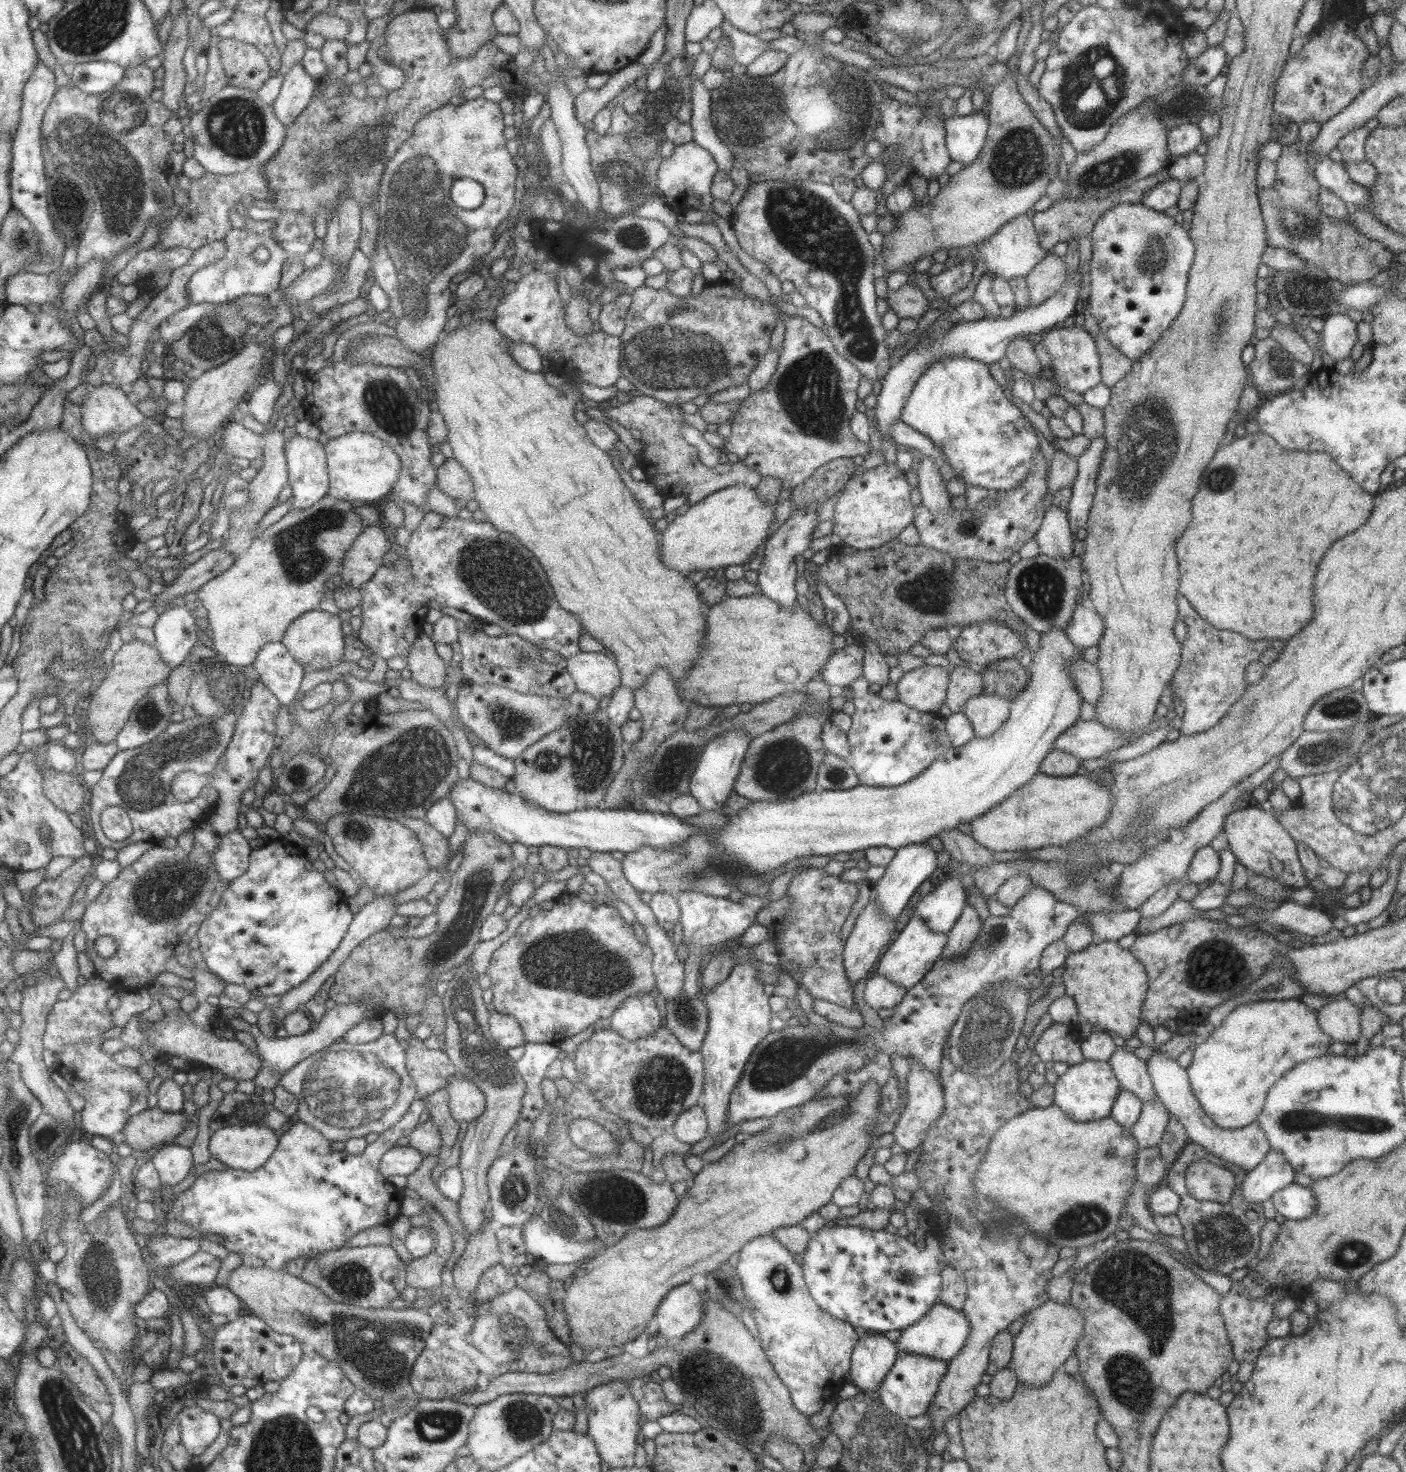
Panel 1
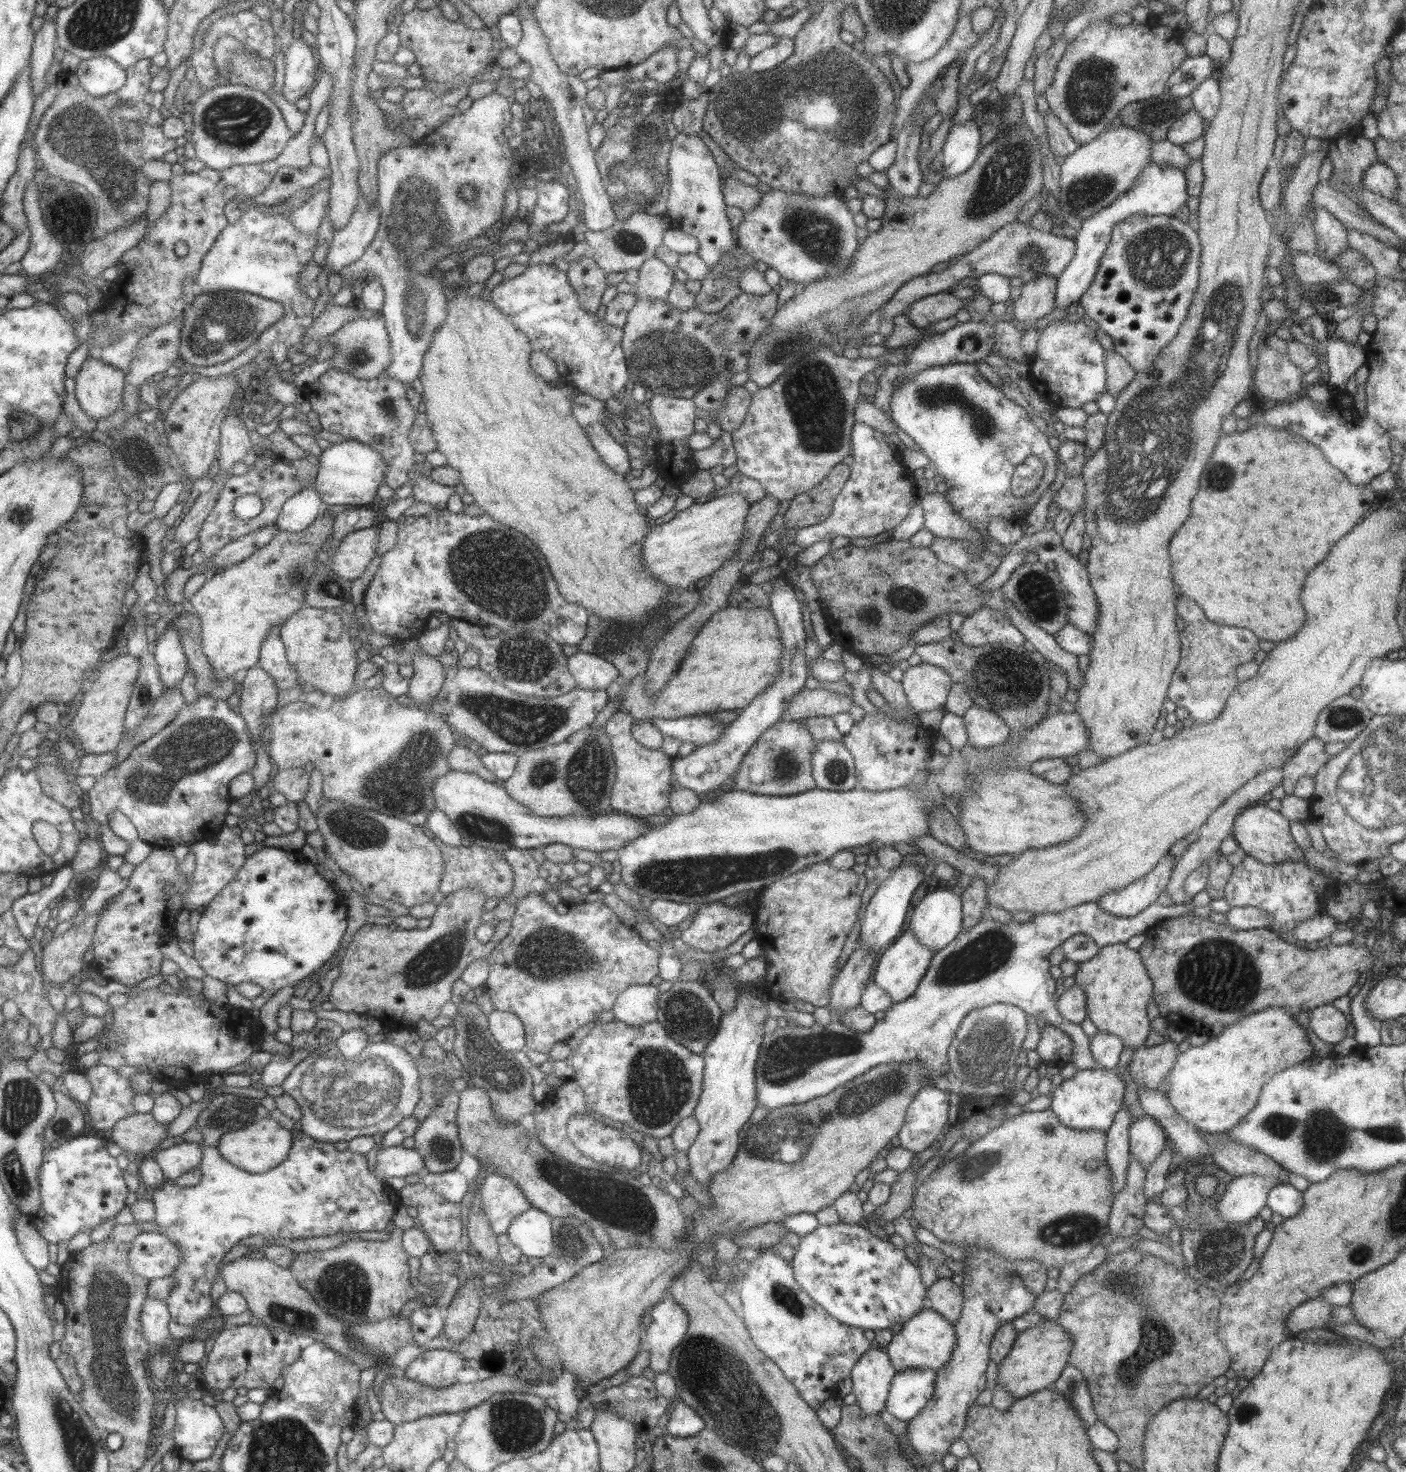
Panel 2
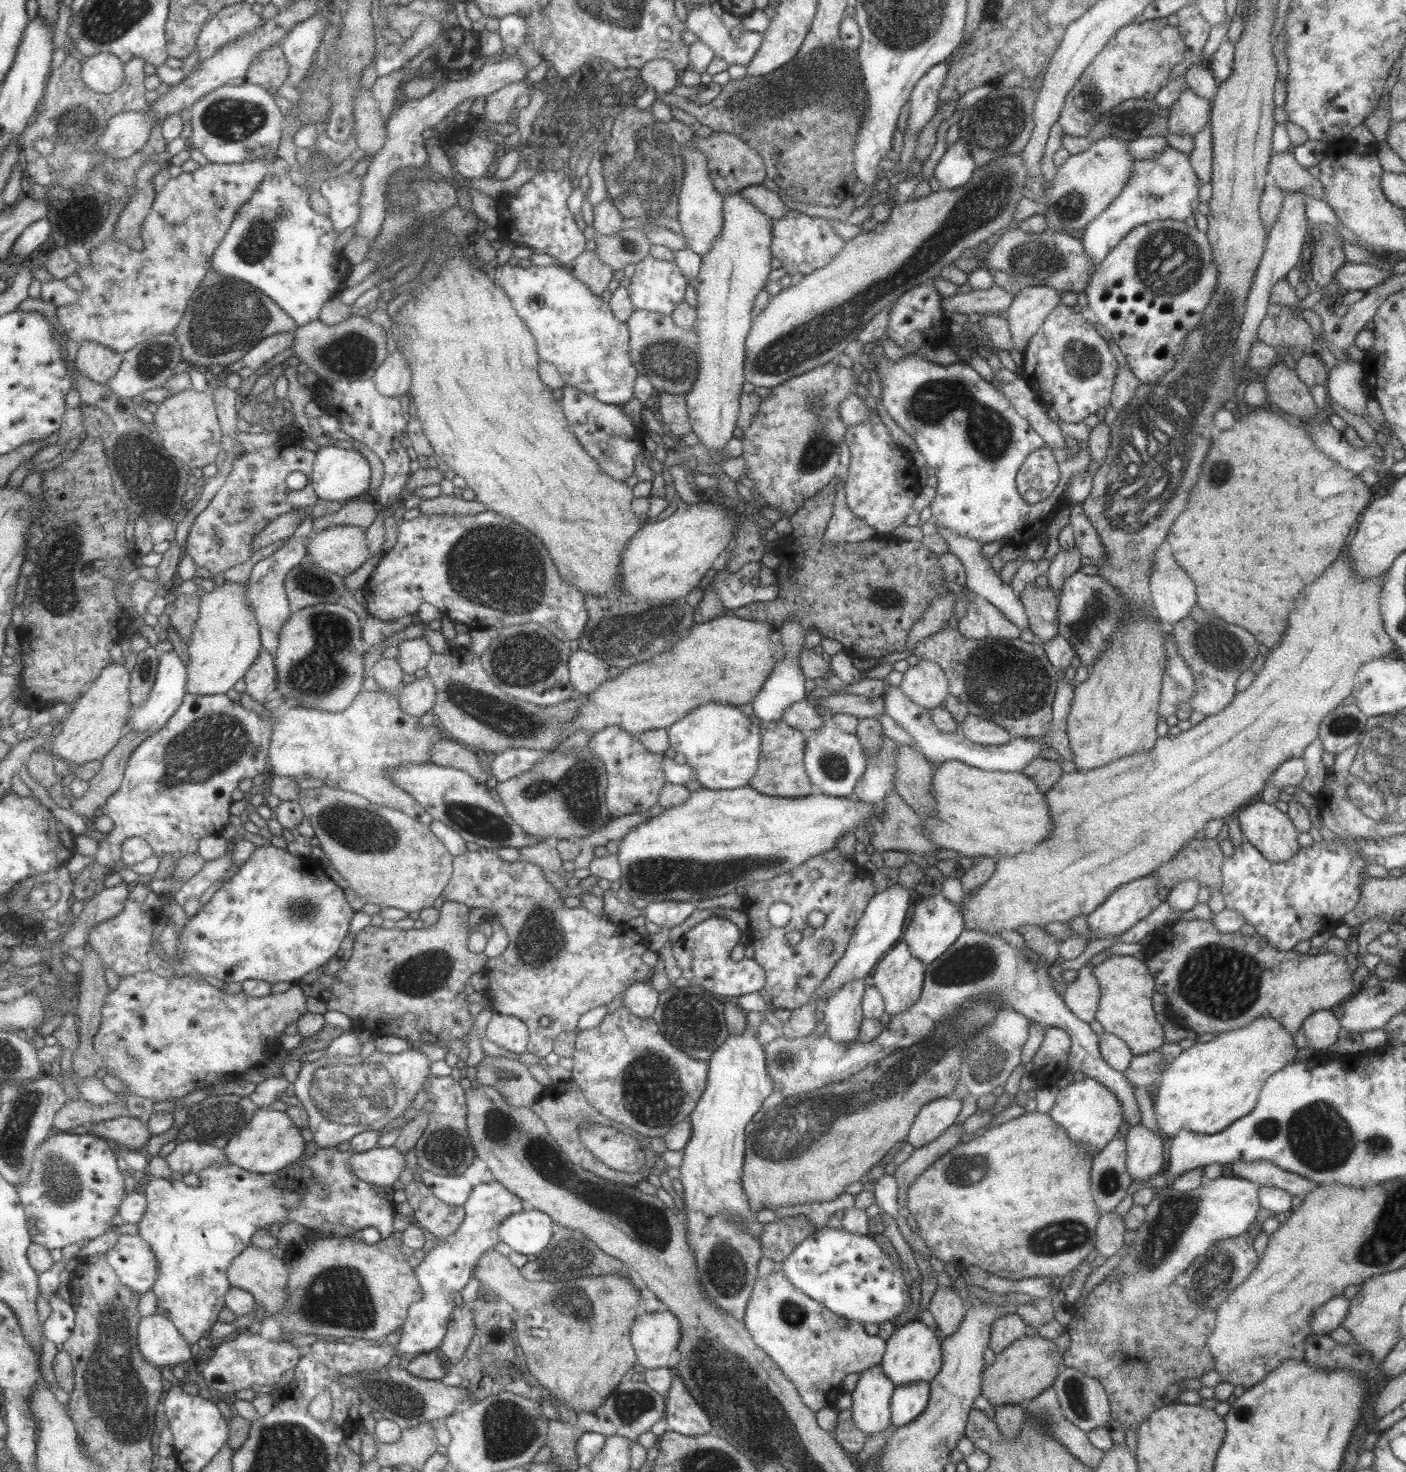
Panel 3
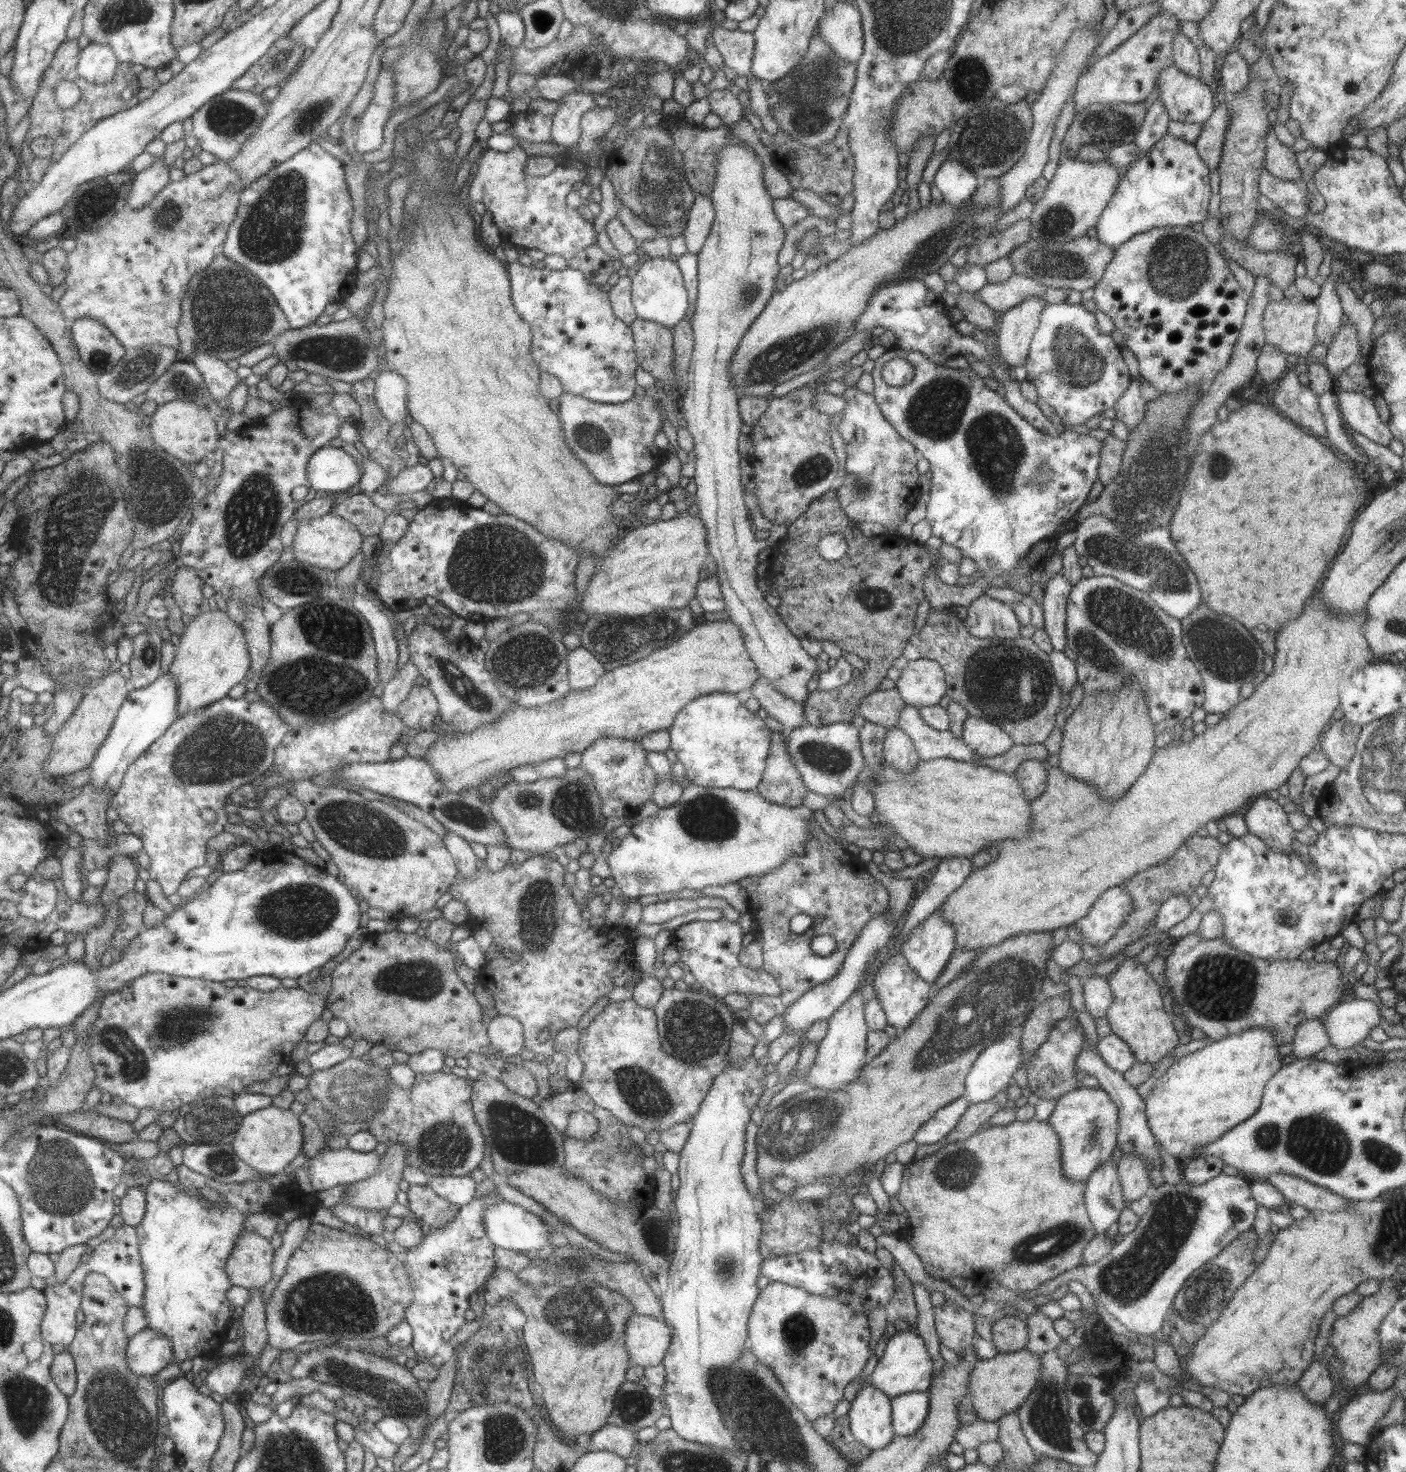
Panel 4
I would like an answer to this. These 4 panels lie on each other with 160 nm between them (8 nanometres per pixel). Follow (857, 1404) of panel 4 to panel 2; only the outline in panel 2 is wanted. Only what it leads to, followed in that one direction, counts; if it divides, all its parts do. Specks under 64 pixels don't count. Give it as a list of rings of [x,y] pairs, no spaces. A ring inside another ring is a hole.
[[[873,1345],[859,1355],[849,1378],[856,1396],[855,1403],[866,1415],[879,1414],[884,1407],[895,1374],[888,1352],[881,1346]]]

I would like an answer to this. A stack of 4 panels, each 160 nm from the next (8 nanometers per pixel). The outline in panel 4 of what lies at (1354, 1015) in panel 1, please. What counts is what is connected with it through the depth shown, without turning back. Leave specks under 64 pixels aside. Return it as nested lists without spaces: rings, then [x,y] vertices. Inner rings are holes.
[[[1321,1019],[1307,1020],[1296,1027],[1291,1055],[1297,1059],[1312,1057],[1329,1044],[1330,1040]]]

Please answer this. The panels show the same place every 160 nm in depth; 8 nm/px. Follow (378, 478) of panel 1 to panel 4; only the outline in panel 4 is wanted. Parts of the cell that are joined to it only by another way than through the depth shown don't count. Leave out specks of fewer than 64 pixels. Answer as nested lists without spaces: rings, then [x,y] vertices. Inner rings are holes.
[[[323,445],[310,456],[306,475],[314,491],[341,497],[357,485],[361,471],[355,459],[341,447]]]

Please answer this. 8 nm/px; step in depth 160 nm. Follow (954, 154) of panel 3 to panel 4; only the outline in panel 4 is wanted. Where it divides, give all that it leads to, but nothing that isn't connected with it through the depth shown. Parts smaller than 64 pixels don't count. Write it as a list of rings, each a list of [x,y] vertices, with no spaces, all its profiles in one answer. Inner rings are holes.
[[[945,159],[936,170],[931,184],[942,194],[942,200],[958,209],[973,194],[980,180],[962,162]]]

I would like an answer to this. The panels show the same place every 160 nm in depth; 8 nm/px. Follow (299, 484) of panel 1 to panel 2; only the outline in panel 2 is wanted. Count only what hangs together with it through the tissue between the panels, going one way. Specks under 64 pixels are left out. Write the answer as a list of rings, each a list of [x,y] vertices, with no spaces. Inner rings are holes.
[[[316,482],[305,485],[297,494],[290,496],[283,504],[274,524],[283,530],[303,530],[323,508]]]

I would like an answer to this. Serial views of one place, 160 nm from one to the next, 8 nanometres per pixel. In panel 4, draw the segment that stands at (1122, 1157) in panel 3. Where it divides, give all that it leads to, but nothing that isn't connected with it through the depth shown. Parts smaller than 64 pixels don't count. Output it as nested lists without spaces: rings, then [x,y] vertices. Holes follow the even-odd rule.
[[[1111,1157],[1088,1174],[1084,1182],[1084,1203],[1095,1236],[1105,1234],[1107,1227],[1118,1221],[1125,1204],[1121,1185],[1117,1164]]]

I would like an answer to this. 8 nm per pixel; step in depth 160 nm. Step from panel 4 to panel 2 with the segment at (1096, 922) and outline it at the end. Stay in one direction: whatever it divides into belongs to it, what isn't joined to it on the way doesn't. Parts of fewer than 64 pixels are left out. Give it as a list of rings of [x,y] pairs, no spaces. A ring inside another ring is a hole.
[[[1165,855],[1142,878],[1132,881],[1121,890],[1111,890],[1099,897],[1095,902],[1101,910],[1115,916],[1132,917],[1140,913],[1166,889],[1172,867],[1177,857]]]

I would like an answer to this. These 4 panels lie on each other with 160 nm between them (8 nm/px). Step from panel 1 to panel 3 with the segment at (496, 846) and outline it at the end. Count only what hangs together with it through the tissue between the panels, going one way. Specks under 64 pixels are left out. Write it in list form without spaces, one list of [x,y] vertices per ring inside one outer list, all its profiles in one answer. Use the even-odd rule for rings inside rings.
[[[443,901],[443,904],[441,904],[438,910],[439,918],[431,926],[424,926],[420,929],[399,930],[395,927],[385,929],[371,924],[366,925],[363,929],[354,934],[350,957],[345,963],[345,966],[335,973],[335,978],[333,978],[330,986],[331,998],[328,998],[324,1002],[326,1010],[335,1010],[335,1012],[345,1014],[345,1016],[351,1019],[352,1029],[368,1031],[372,1038],[395,1036],[404,1039],[407,1042],[407,1046],[411,1049],[417,1050],[416,1047],[421,1046],[421,1044],[428,1044],[442,1047],[447,1051],[446,1047],[449,1046],[453,1040],[465,1038],[470,1030],[470,1026],[473,1024],[472,1016],[470,1016],[469,1011],[467,1011],[466,994],[463,992],[464,984],[471,974],[486,970],[487,967],[488,956],[483,954],[483,951],[480,953],[471,952],[467,946],[468,936],[470,935],[470,927],[467,925],[467,915],[469,911],[469,907],[459,904],[459,902]]]

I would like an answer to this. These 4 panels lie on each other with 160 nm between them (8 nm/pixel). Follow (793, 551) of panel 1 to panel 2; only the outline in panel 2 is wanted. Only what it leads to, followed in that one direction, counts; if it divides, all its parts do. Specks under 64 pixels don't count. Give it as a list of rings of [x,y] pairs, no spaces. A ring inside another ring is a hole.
[[[781,572],[778,577],[772,578],[772,589],[768,594],[768,609],[772,612],[778,629],[780,639],[784,646],[780,672],[763,692],[760,692],[733,721],[726,724],[726,728],[719,733],[715,742],[707,746],[697,747],[691,754],[684,758],[676,758],[670,763],[671,779],[677,787],[682,787],[695,794],[705,794],[723,785],[725,781],[734,778],[739,764],[749,748],[755,744],[760,734],[775,724],[782,715],[784,706],[788,704],[795,692],[804,688],[803,682],[808,677],[805,667],[803,649],[805,648],[805,632],[803,631],[803,618],[801,617],[800,602],[795,597],[795,592],[787,584]]]

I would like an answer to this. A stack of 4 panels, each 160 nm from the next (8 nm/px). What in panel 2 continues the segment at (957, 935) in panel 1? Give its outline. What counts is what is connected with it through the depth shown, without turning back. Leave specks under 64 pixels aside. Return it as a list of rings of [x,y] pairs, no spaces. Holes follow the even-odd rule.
[[[971,879],[968,886],[962,890],[960,895],[962,902],[962,930],[969,930],[973,925],[979,922],[979,919],[985,915],[988,902],[985,901],[985,892],[987,885],[983,879]]]

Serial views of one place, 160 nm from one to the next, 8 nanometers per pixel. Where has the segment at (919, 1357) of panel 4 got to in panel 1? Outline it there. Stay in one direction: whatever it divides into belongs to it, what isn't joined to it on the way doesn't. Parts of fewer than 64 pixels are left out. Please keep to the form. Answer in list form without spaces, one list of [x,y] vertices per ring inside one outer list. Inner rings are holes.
[[[936,1301],[919,1321],[901,1330],[900,1337],[895,1344],[899,1353],[920,1354],[935,1358],[935,1360],[949,1362],[963,1348],[969,1331],[967,1317],[963,1316],[961,1309],[953,1310],[945,1304],[941,1304],[940,1301]]]

